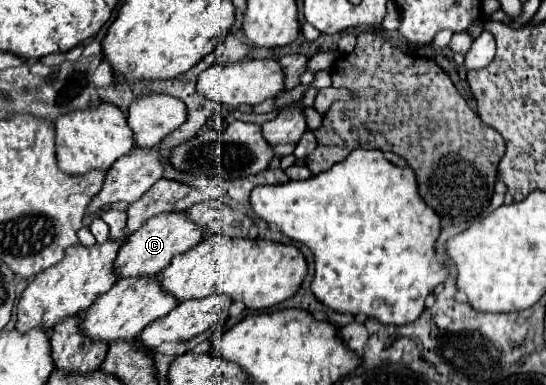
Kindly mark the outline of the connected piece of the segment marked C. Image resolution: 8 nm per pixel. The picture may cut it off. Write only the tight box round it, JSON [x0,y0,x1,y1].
[116,212,202,278]

